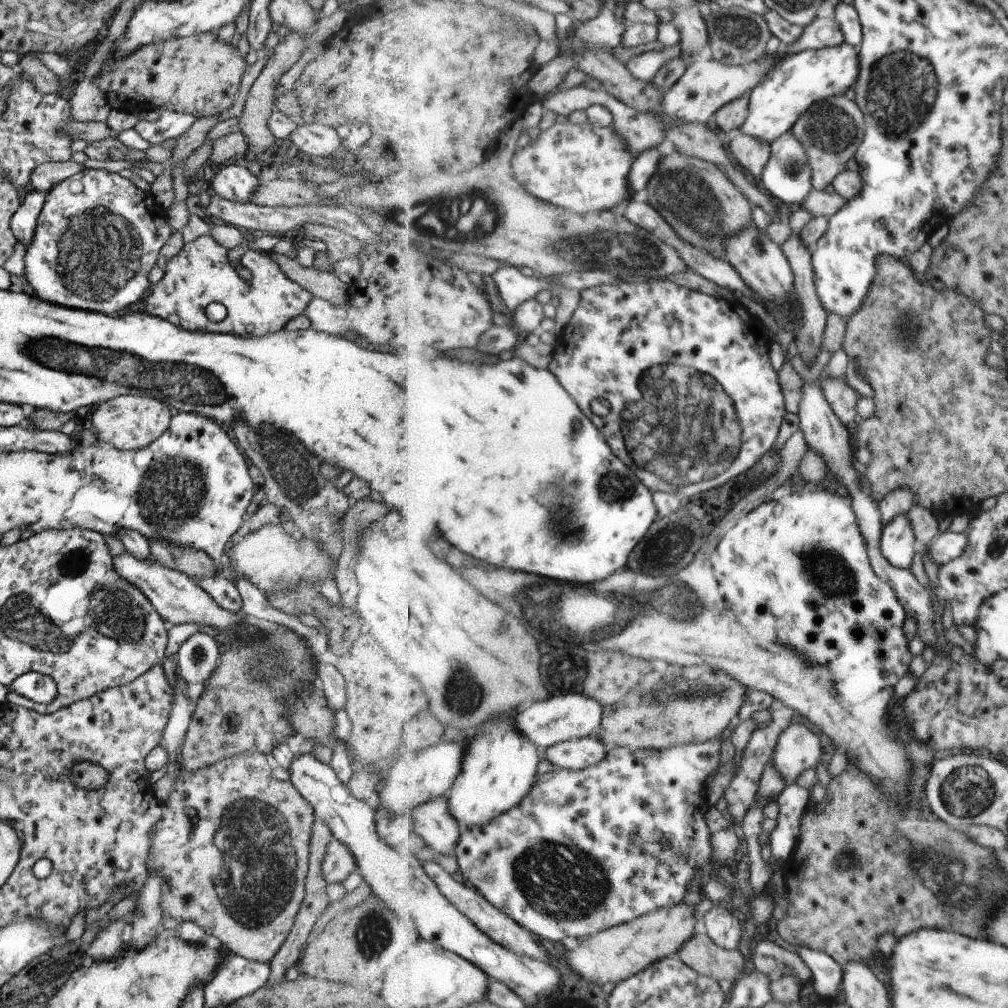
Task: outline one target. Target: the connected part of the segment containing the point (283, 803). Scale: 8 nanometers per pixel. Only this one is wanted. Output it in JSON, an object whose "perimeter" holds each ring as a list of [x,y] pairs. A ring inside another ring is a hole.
{"perimeter":[[[245,752],[218,760],[209,766],[198,768],[195,772],[179,771],[170,787],[167,800],[163,802],[163,811],[160,819],[152,826],[148,834],[150,847],[146,858],[146,870],[157,873],[164,881],[169,882],[168,892],[164,895],[167,900],[160,898],[162,916],[170,916],[179,921],[191,921],[203,930],[206,935],[215,936],[220,940],[223,948],[241,956],[248,961],[264,963],[279,950],[294,923],[295,913],[303,900],[304,884],[308,871],[308,856],[311,825],[314,821],[314,810],[300,795],[300,792],[290,781],[277,780],[271,776],[273,762],[270,756],[259,752]]]}

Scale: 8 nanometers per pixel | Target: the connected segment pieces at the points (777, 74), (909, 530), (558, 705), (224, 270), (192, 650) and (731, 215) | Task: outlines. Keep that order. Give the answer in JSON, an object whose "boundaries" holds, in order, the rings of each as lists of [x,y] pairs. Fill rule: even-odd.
{"boundaries":[[[[847,42],[824,49],[811,49],[789,57],[784,46],[779,51],[784,59],[774,65],[774,70],[750,95],[750,115],[741,132],[770,142],[792,130],[816,103],[832,97],[839,97],[849,88],[857,88],[862,60],[859,50]]],[[[906,513],[898,515],[892,523],[885,526],[882,535],[882,552],[893,564],[909,569],[915,558],[915,530]]],[[[570,692],[539,701],[539,704],[521,710],[514,719],[518,727],[544,751],[557,743],[598,735],[603,715],[601,702],[583,693]]],[[[210,235],[185,243],[165,264],[163,278],[145,294],[144,312],[187,332],[255,338],[278,332],[284,329],[287,320],[304,315],[312,295],[285,278],[266,252],[248,250],[239,258],[239,264],[251,274],[249,280],[243,280],[229,264],[227,251]],[[212,302],[222,304],[227,310],[221,322],[209,322],[205,316],[205,307]]],[[[185,634],[185,640],[177,652],[177,673],[187,682],[205,684],[211,676],[221,650],[207,634]]],[[[675,150],[662,160],[647,186],[648,201],[689,244],[700,247],[718,259],[726,260],[726,243],[753,226],[752,202],[715,164]]]]}

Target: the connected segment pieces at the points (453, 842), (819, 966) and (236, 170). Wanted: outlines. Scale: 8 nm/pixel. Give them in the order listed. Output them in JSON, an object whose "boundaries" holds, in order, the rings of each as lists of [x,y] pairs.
{"boundaries":[[[[448,796],[435,797],[420,804],[413,816],[415,830],[423,836],[427,846],[441,854],[447,854],[451,848],[455,850],[462,826],[450,811]]],[[[798,946],[798,953],[807,961],[813,972],[812,984],[820,1000],[834,1001],[843,985],[843,967],[829,954],[815,948]]],[[[231,162],[214,169],[211,189],[217,197],[239,202],[239,204],[247,204],[251,203],[249,196],[257,190],[259,183],[259,180],[243,166],[237,166]]]]}

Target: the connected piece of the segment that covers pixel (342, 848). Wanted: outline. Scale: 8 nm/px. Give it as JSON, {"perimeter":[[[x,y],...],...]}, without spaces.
{"perimeter":[[[337,839],[327,845],[320,869],[326,884],[341,883],[351,872],[357,871],[351,851]]]}

